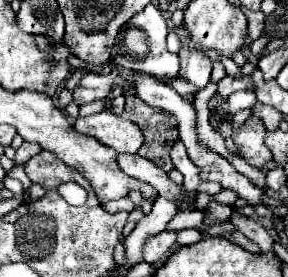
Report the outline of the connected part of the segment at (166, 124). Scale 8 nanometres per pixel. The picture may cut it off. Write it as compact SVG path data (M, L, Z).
M134 88L126 90L126 106L120 116L138 124L144 134L144 144L138 154L160 166L164 172L170 172L174 168L170 160L170 146L178 138L176 118L172 114L166 118L164 110L144 104L134 94Z

